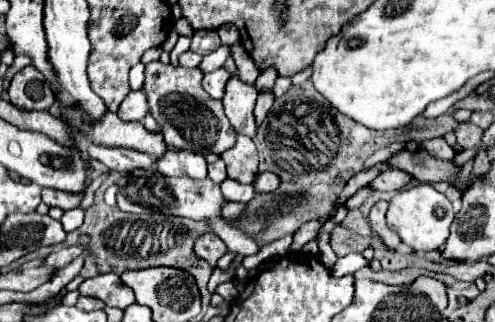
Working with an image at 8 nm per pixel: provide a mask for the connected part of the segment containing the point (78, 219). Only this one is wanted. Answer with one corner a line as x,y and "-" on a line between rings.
71,209
71,211
65,211
63,213
63,217
61,217
61,223
63,223
63,227
65,227
65,231
73,231
73,229
77,229
81,223
83,223
83,209

